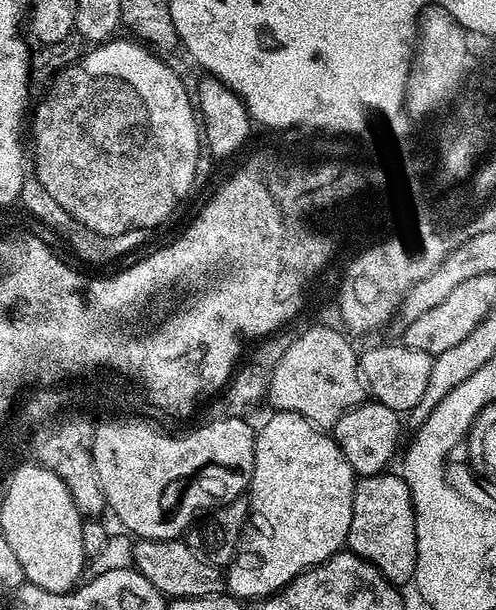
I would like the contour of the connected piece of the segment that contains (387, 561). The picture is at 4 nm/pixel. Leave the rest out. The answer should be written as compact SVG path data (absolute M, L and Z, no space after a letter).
M383 473L359 478L352 497L352 525L346 547L366 559L389 583L409 584L416 569L416 521L414 502L401 474Z

